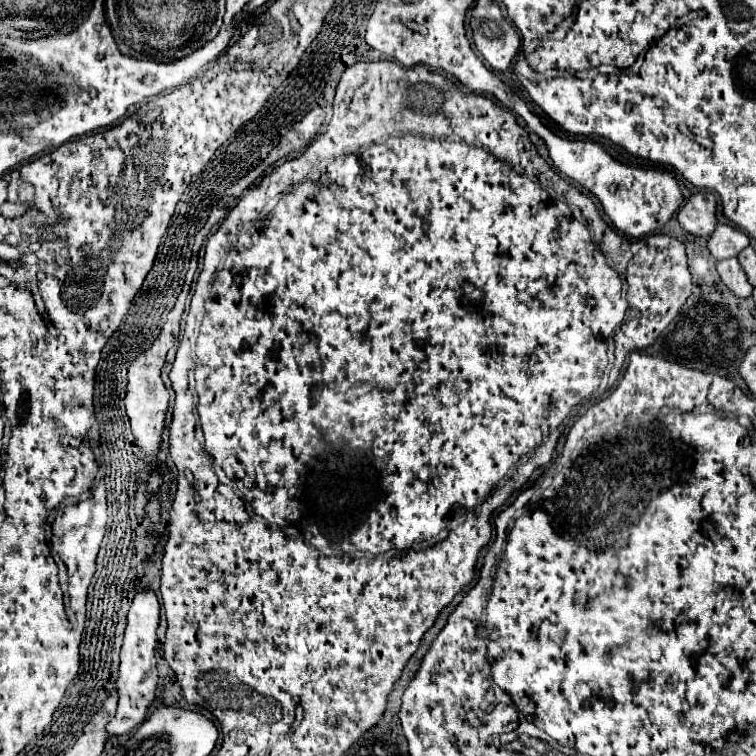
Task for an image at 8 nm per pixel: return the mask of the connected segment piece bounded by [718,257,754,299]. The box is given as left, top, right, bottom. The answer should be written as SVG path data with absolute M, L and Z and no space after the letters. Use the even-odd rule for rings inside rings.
M736 257L718 261L718 273L720 273L724 285L726 285L732 293L736 293L738 297L746 299L746 297L752 295L752 289L754 289L754 287L748 283L748 277L746 277L746 273L744 273L744 269L740 267L740 263L738 263Z

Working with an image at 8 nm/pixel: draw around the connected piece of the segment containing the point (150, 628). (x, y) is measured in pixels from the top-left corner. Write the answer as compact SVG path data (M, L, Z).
M142 589L134 595L130 611L128 611L128 625L124 633L124 643L120 649L120 679L118 687L118 709L114 719L108 723L110 735L124 735L134 731L148 713L150 703L154 701L156 685L158 685L158 671L156 671L156 629L160 617L160 603L152 589Z

